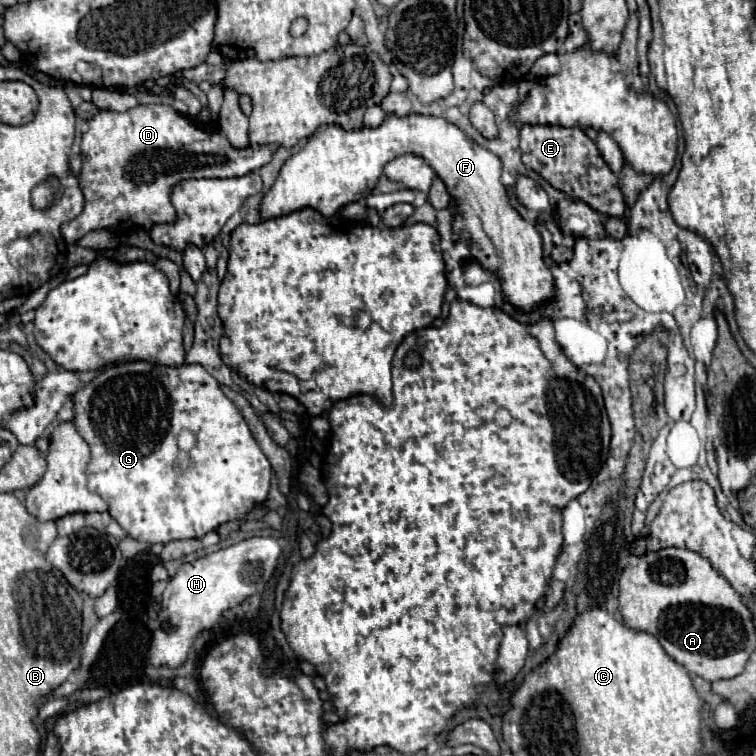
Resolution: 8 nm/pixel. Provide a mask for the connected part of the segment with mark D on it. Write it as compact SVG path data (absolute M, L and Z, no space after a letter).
M141 104L125 112L99 110L89 120L89 130L83 134L81 156L83 156L83 168L81 168L79 184L85 196L85 208L77 218L61 226L61 234L67 240L67 244L75 244L79 238L83 238L91 230L101 230L101 228L115 230L123 224L151 228L151 224L175 222L175 208L169 196L171 196L171 188L179 180L245 176L249 172L259 170L263 164L267 164L273 158L273 146L265 144L265 146L233 148L223 132L207 132L199 126L193 126L187 118L183 118L171 106Z

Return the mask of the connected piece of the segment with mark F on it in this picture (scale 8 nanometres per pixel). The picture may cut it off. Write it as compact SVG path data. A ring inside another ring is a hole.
M387 114L377 128L343 130L337 124L317 128L307 144L283 164L275 184L261 202L261 216L275 218L301 208L315 208L323 216L333 216L339 208L355 202L359 194L369 194L383 174L383 166L403 154L421 156L443 180L455 202L453 232L459 242L471 248L473 260L499 278L507 302L521 312L533 312L545 300L553 300L553 276L543 262L541 234L511 206L499 180L501 160L445 118Z

